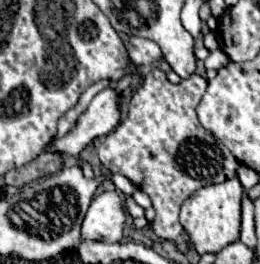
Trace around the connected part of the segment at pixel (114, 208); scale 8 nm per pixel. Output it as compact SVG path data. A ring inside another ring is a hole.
M106 191L94 197L84 223L82 239L98 239L104 243L118 243L124 229L124 205L116 191Z

